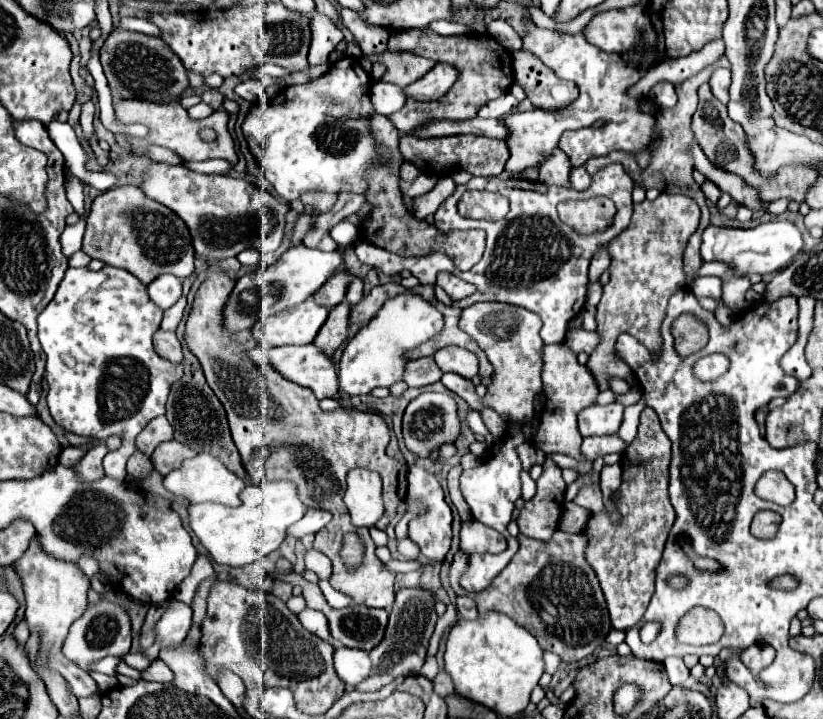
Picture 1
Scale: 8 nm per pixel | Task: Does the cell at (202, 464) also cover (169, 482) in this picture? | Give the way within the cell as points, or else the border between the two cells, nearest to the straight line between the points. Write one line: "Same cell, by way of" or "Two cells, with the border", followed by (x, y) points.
Same cell, by way of (193, 484)

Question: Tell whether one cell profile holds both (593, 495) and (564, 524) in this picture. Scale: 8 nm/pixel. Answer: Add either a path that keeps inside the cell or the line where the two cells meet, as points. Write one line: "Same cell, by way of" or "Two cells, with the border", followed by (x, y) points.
Two cells, with the border (573, 502), (587, 509), (587, 511), (589, 511), (590, 513), (590, 516)

